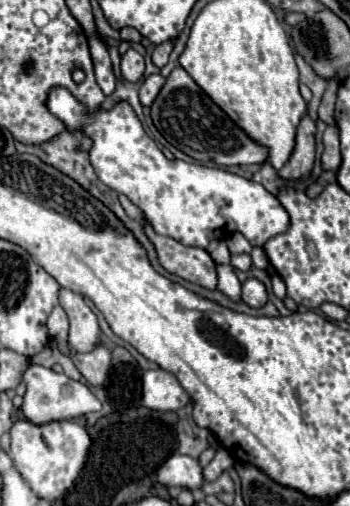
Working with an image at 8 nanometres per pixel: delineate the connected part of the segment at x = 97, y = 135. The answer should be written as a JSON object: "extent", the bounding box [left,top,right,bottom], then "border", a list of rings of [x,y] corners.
{"extent":[46,86,290,248],"border":[[[62,86],[50,90],[46,108],[66,124],[66,130],[84,130],[92,138],[90,162],[98,178],[118,194],[126,194],[140,206],[154,232],[170,236],[186,246],[208,248],[210,240],[226,240],[230,232],[240,232],[252,246],[262,246],[268,238],[290,226],[288,212],[278,198],[264,190],[262,184],[246,180],[220,168],[190,164],[184,160],[168,160],[156,142],[144,132],[132,106],[124,100],[110,110],[98,108],[88,112],[86,106]]]}

